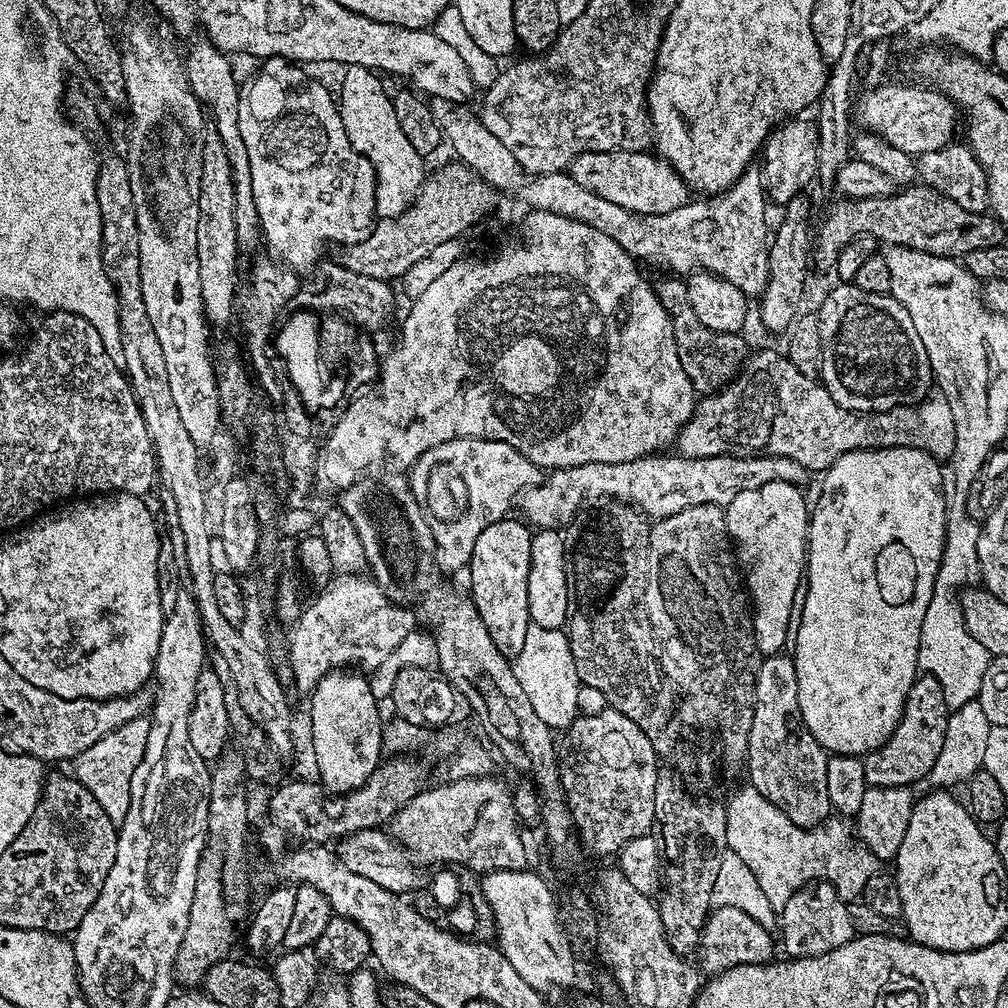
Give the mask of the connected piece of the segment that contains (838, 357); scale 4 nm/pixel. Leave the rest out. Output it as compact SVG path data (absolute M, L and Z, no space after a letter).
M851 282L837 283L837 288L828 292L824 305L818 309L820 317L820 371L819 383L838 402L838 406L848 408L852 412L885 412L896 408L902 402L900 384L908 384L916 376L916 363L920 360L920 380L924 384L932 384L934 377L930 362L924 356L922 338L918 330L914 330L914 321L891 294L866 294L866 290L858 290Z

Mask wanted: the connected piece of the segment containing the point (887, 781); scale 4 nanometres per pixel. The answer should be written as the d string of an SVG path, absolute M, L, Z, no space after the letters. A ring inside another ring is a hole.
M927 674L917 675L910 686L910 694L904 703L902 718L890 734L890 738L882 746L863 757L866 770L866 782L874 788L890 786L916 786L930 774L934 762L938 762L938 754L942 754L942 742L946 742L946 726L950 709L946 702L946 694L942 694L942 686L938 686L938 678Z

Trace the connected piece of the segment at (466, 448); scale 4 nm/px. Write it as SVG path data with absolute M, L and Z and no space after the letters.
M468 436L428 448L419 463L424 464L423 499L435 521L432 537L436 540L438 564L448 574L468 567L478 534L482 534L486 526L494 526L494 522L505 519L511 508L513 511L517 497L542 479L542 469L514 450L514 446L497 440L472 440Z

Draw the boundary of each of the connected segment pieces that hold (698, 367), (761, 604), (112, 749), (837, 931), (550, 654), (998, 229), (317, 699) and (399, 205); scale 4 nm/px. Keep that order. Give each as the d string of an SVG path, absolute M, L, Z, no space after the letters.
M668 278L655 285L656 295L660 297L662 306L672 319L674 342L678 346L678 358L682 362L682 370L692 380L692 386L700 394L711 394L728 383L736 375L738 369L750 355L750 348L744 345L743 335L734 332L715 332L702 322L698 322L698 314L690 310L688 286L683 279Z
M766 482L766 486L757 486L754 490L742 490L738 498L734 498L726 505L724 517L728 527L729 537L734 545L734 555L742 573L743 583L746 585L747 595L750 597L750 611L752 614L752 629L758 650L764 656L774 656L785 651L784 643L789 643L790 633L794 628L794 613L798 608L798 597L802 592L802 581L806 576L806 565L808 563L808 522L810 519L810 504L804 501L804 496L800 493L801 489L790 482Z
M147 715L126 722L118 730L106 734L106 738L98 738L90 750L82 750L82 754L74 761L76 779L98 798L98 806L106 810L106 814L117 826L126 818L126 810L130 810L130 778L142 762L142 754L146 746L146 738L150 738L151 719Z
M813 880L811 884L802 885L788 899L786 906L778 912L778 936L779 932L784 939L783 955L794 960L838 950L838 946L846 946L846 942L857 935L850 922L848 904L826 880Z
M529 623L526 642L512 660L512 669L526 698L530 698L530 706L534 706L538 718L542 718L542 722L546 722L548 728L566 730L575 722L581 711L582 685L578 678L578 670L574 666L574 654L570 654L570 642L561 629Z
M908 186L892 196L841 199L824 216L814 232L814 260L817 264L835 265L838 254L846 242L859 236L872 236L884 246L902 244L929 252L935 256L963 258L970 250L989 248L1005 243L1006 229L991 214L972 213L958 203L942 196L936 189Z
M337 670L328 673L318 682L316 691L311 693L312 700L312 752L316 755L316 768L320 771L319 783L329 793L343 794L361 788L382 763L384 752L384 729L378 714L374 694L368 685L368 676L355 676L352 670Z
M349 64L343 69L344 77L340 80L340 96L338 92L338 107L342 126L352 143L352 149L366 157L376 172L376 214L380 218L395 218L403 216L404 211L412 205L412 199L420 193L420 186L426 179L424 172L425 157L410 146L410 138L402 134L402 126L398 126L398 117L394 115L392 96L384 89L384 84L373 69L357 64Z

